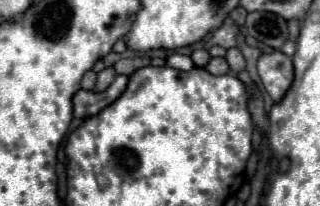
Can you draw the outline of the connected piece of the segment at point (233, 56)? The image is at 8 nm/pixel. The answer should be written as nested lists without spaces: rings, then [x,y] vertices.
[[[229,48],[225,58],[227,58],[227,64],[229,64],[231,72],[239,74],[239,72],[243,72],[243,70],[245,70],[245,58],[241,56],[241,52],[239,52],[237,48]]]

